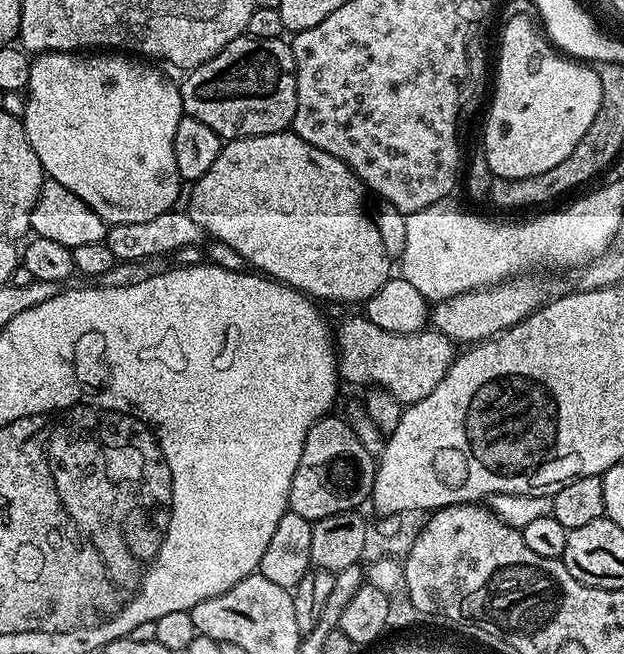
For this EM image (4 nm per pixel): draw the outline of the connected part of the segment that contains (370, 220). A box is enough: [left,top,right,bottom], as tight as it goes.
[186,130,390,304]

